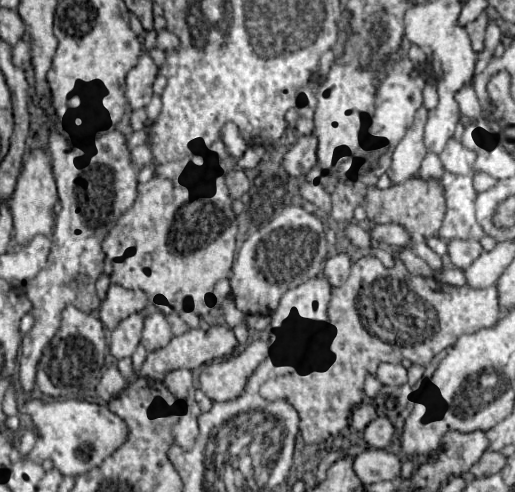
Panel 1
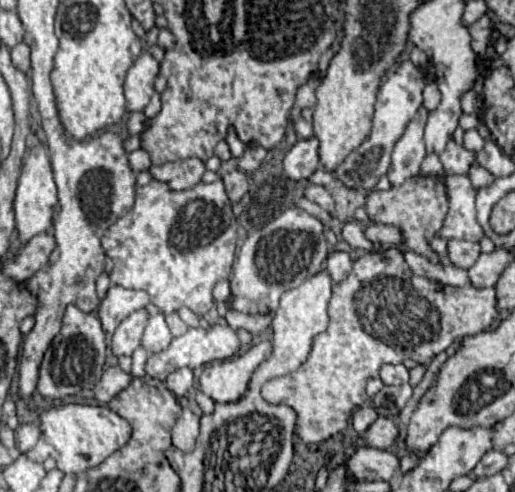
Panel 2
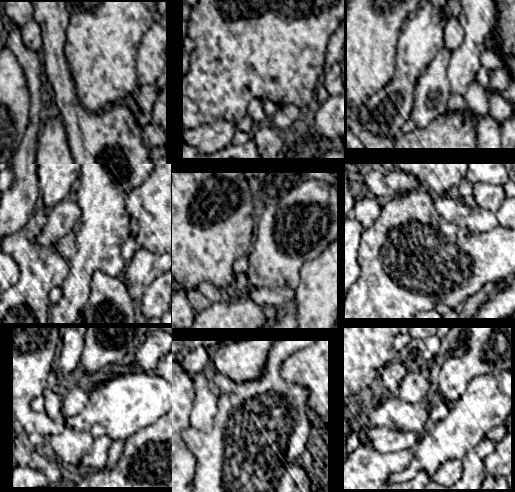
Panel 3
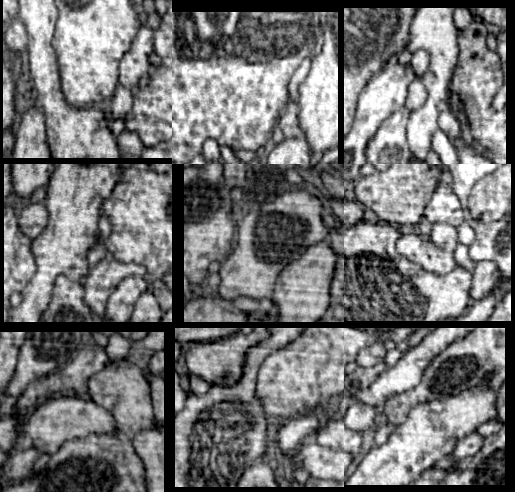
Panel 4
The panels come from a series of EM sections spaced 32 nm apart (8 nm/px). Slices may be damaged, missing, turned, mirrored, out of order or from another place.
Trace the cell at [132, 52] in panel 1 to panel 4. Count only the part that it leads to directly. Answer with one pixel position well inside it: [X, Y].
[95, 28]

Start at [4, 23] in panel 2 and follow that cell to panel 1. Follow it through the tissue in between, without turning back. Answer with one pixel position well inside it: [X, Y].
[10, 28]

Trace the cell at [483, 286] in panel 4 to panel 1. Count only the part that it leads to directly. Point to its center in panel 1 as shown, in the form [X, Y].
[513, 287]

